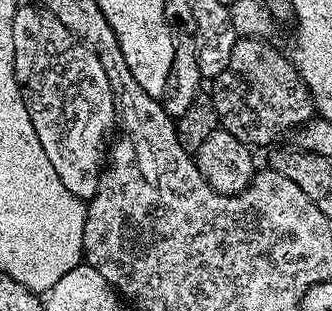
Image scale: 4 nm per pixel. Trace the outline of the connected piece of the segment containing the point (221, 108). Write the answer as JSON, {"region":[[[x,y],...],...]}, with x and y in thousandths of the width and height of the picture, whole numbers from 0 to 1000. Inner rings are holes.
{"region":[[[717,119],[693,177],[693,212],[642,264],[648,296],[636,312],[666,412],[699,431],[717,453],[774,476],[828,453],[846,431],[873,428],[946,376],[946,334],[937,299],[904,251],[901,228],[877,206],[867,177],[852,177],[789,119]]]}

